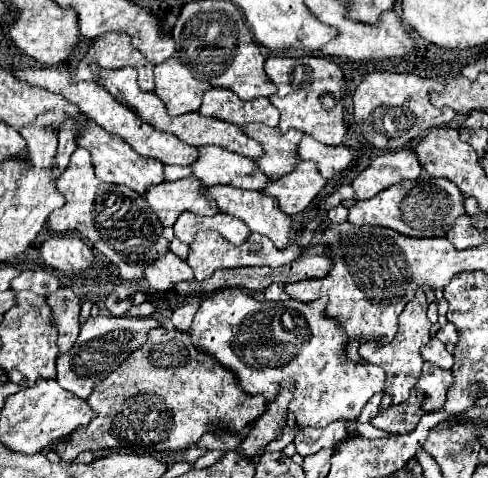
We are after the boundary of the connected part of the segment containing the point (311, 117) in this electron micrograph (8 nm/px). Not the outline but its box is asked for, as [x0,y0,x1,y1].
[266,57,346,145]

